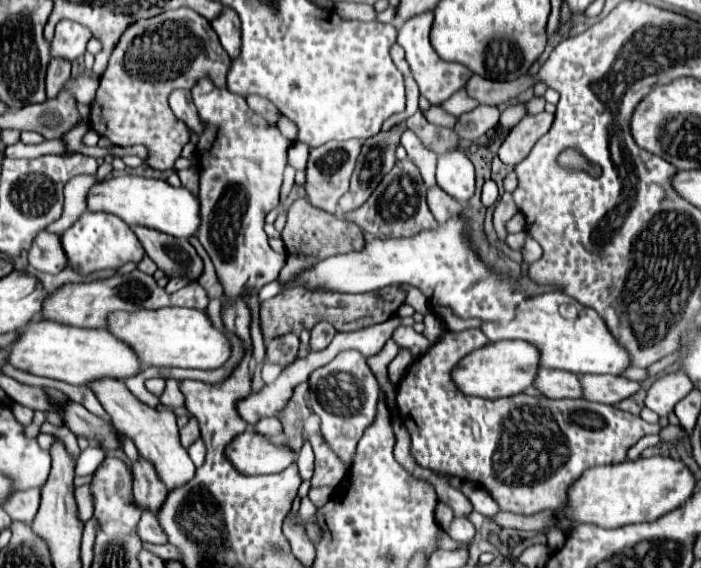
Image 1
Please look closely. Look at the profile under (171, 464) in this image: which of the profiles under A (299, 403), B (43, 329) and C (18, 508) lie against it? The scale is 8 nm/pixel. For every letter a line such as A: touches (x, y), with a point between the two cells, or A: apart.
A: apart
B: touches (106, 377)
C: apart

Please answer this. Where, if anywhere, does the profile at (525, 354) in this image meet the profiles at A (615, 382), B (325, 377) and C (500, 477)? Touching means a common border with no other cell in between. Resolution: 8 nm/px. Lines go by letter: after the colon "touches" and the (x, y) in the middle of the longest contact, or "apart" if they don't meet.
A: apart
B: apart
C: touches (470, 394)

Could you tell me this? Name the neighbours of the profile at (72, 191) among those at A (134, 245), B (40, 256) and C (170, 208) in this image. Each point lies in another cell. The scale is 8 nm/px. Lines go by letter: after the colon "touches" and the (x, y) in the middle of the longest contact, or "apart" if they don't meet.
A: touches (74, 222)
B: touches (53, 232)
C: touches (86, 194)

